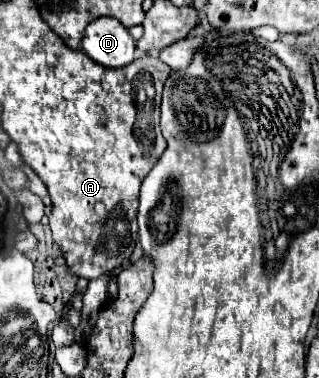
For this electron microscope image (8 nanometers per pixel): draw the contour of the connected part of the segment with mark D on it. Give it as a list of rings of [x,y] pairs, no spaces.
[[[97,18],[85,28],[83,52],[105,68],[123,68],[135,60],[135,40],[117,18]]]

